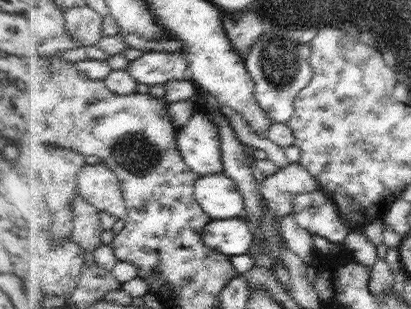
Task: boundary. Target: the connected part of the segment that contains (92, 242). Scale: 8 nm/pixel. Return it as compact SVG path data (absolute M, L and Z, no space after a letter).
M82 193L74 198L74 219L76 227L73 239L84 246L84 250L93 253L104 245L102 234L107 229L104 227L101 211L88 202Z

